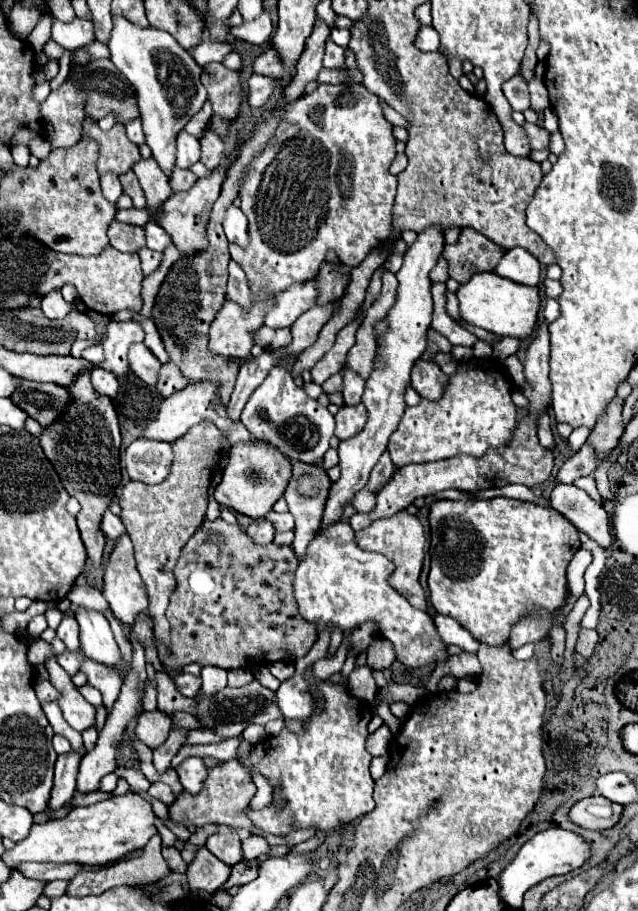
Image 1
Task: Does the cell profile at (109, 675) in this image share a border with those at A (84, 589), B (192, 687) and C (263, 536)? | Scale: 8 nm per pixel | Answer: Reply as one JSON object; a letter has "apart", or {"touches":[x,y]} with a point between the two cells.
{"A":"apart","B":"apart","C":"apart"}

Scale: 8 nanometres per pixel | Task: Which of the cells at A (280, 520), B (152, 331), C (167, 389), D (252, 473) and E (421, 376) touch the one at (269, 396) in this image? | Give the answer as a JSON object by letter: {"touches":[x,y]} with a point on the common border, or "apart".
{"A":"apart","B":"apart","C":"apart","D":{"touches":[274,446]},"E":"apart"}

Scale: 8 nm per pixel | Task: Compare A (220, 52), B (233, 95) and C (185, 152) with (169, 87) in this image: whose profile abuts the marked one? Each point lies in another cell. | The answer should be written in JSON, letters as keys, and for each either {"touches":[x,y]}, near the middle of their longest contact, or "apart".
{"A":{"touches":[195,60]},"B":{"touches":[203,84]},"C":{"touches":[176,147]}}

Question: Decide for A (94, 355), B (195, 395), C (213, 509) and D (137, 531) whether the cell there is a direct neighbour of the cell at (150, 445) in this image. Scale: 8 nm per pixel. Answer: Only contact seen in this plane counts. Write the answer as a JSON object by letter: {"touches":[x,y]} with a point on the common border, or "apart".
{"A":"apart","B":{"touches":[157,440]},"C":"apart","D":{"touches":[165,477]}}

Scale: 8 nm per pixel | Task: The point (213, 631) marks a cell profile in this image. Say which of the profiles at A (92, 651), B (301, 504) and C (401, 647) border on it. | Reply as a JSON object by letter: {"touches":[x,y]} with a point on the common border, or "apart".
{"A":"apart","B":{"touches":[294,553]},"C":{"touches":[296,602]}}

